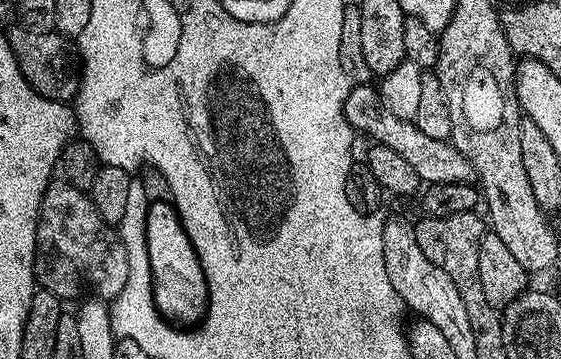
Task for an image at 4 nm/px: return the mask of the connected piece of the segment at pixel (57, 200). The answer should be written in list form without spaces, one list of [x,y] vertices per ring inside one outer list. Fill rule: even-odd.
[[[64,179],[52,180],[39,208],[39,226],[35,232],[35,280],[39,289],[48,289],[61,299],[75,297],[83,289],[83,281],[92,289],[96,298],[108,303],[114,301],[129,279],[129,255],[120,234],[106,225],[86,192],[76,189]]]

